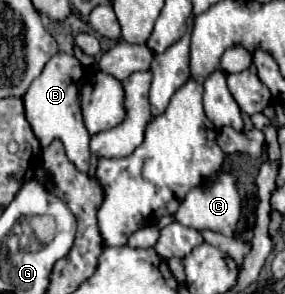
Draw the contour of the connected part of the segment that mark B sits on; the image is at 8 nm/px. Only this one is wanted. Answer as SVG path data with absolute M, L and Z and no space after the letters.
M56 53L30 85L26 95L22 97L26 107L26 119L32 121L32 131L42 143L42 147L48 147L54 139L60 139L66 147L68 159L80 169L88 169L90 161L90 137L84 127L82 115L80 115L80 89L84 85L84 67L74 55Z

